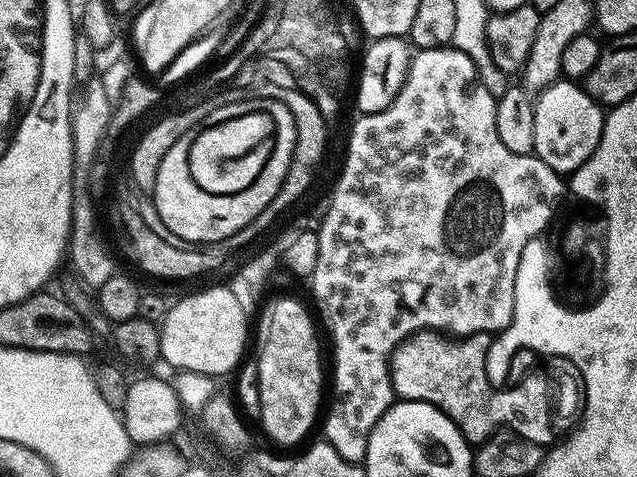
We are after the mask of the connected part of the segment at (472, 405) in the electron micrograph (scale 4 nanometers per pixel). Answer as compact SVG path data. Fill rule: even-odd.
M436 331L434 348L403 348L398 345L392 351L390 361L393 393L402 400L433 404L450 418L450 422L454 422L454 426L458 426L469 444L479 445L488 439L490 433L497 433L505 427L508 420L505 406L494 400L500 396L499 389L490 387L486 378L486 354L492 341L493 337L487 332L459 338L445 334L438 340Z

